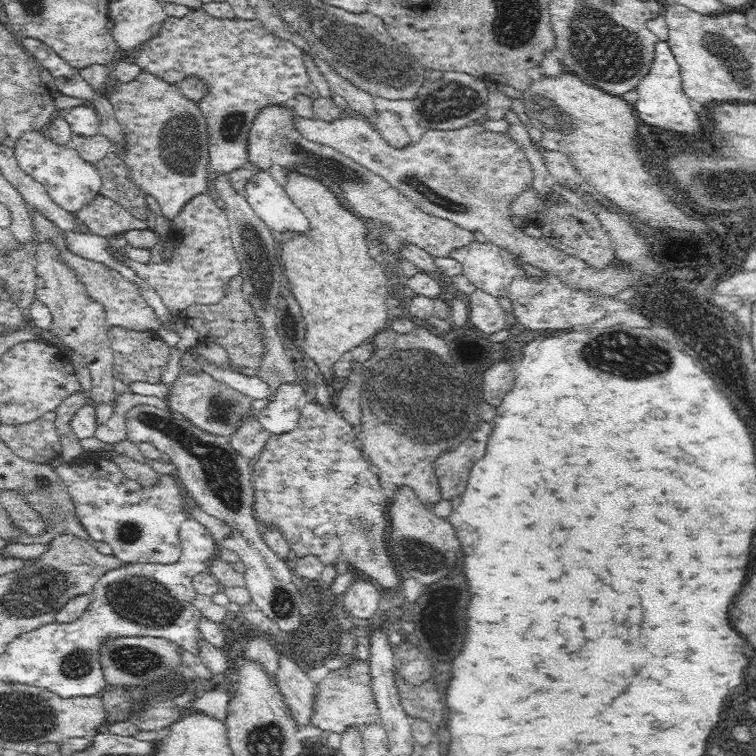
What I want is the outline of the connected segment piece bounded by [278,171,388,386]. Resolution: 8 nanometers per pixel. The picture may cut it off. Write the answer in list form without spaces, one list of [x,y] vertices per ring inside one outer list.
[[[291,171],[285,191],[308,219],[310,230],[307,233],[284,233],[278,236],[284,284],[286,292],[292,288],[308,326],[302,355],[316,363],[322,379],[326,379],[330,386],[334,363],[347,351],[358,347],[364,340],[370,341],[376,333],[385,330],[388,320],[386,274],[380,264],[366,256],[365,222],[344,207],[324,183],[316,177]]]

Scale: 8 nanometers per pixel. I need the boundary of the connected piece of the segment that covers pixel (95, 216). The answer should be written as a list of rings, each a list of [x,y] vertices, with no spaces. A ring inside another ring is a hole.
[[[99,196],[86,208],[78,210],[74,216],[82,220],[93,235],[99,237],[125,234],[129,230],[154,229],[152,220],[136,219],[122,204]]]

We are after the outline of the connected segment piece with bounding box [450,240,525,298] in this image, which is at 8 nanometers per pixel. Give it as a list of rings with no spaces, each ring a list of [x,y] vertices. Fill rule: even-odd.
[[[476,240],[469,242],[466,246],[460,246],[460,248],[454,249],[450,256],[462,264],[463,275],[469,278],[470,282],[472,282],[476,288],[497,298],[508,297],[510,280],[512,280],[516,274],[525,274],[525,270],[518,267],[518,263],[522,263],[522,261],[488,240],[484,242]]]

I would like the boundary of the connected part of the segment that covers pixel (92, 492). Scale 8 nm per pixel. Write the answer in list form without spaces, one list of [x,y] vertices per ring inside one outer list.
[[[84,452],[82,458],[74,462],[60,462],[53,467],[67,486],[75,504],[75,515],[84,525],[91,541],[105,542],[112,547],[112,556],[124,563],[174,563],[181,554],[181,541],[178,537],[181,521],[188,517],[188,510],[193,506],[186,491],[169,474],[159,474],[152,484],[138,484],[130,480],[113,458],[107,458],[102,452]]]

